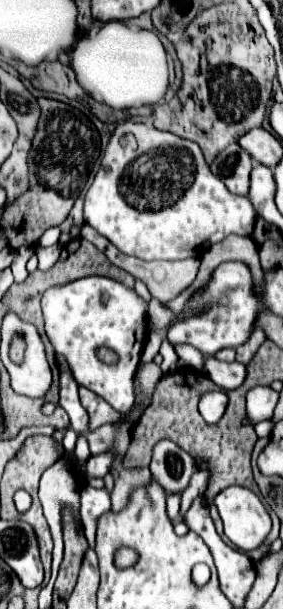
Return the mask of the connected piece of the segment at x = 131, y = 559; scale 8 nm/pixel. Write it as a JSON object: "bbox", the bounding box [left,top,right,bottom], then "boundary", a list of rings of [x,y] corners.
{"bbox":[116,547,138,567],"boundary":[[[122,547],[118,553],[116,553],[116,565],[118,567],[128,567],[128,565],[134,565],[138,559],[136,551],[132,551],[130,547]]]}

